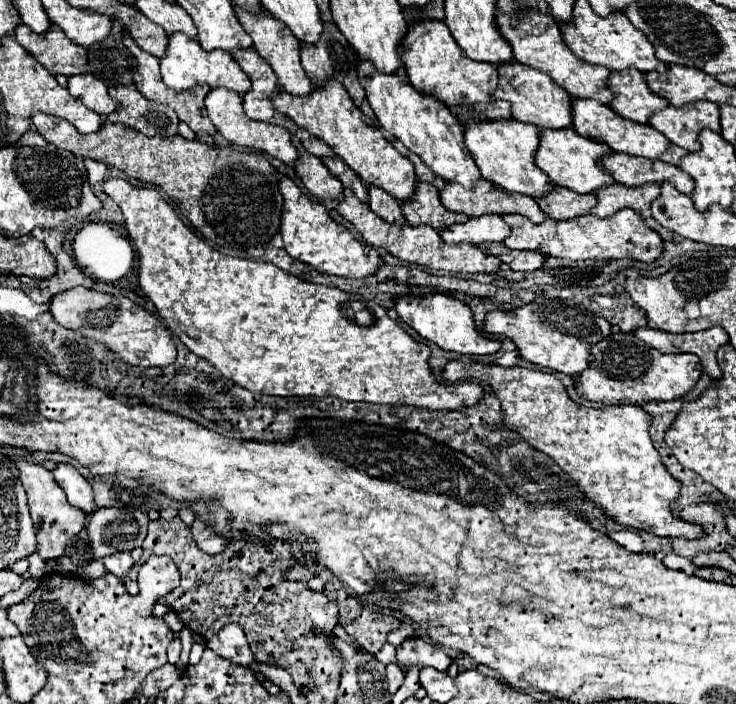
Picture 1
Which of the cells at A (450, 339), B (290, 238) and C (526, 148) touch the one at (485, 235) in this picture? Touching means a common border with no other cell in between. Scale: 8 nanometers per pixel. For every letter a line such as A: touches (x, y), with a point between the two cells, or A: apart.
A: apart
B: apart
C: apart

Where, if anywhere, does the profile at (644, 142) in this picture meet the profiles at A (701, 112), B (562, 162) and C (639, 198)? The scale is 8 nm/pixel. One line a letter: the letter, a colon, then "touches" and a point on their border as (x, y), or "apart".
A: touches (660, 132)
B: touches (592, 139)
C: apart

